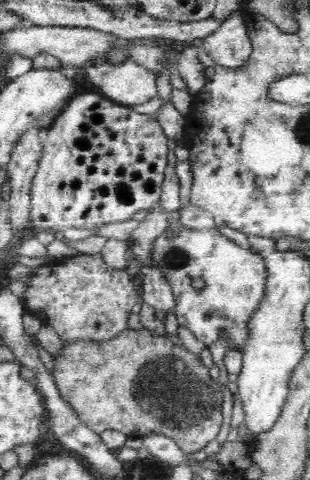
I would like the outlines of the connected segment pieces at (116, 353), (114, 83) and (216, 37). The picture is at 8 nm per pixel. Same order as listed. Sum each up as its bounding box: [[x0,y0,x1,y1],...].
[[52,328,223,456],[98,59,157,105],[202,11,253,70]]

